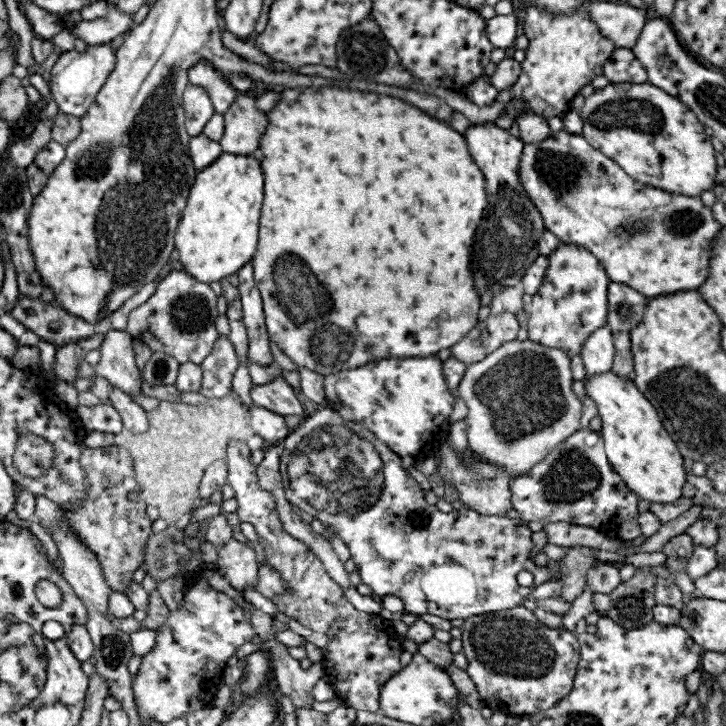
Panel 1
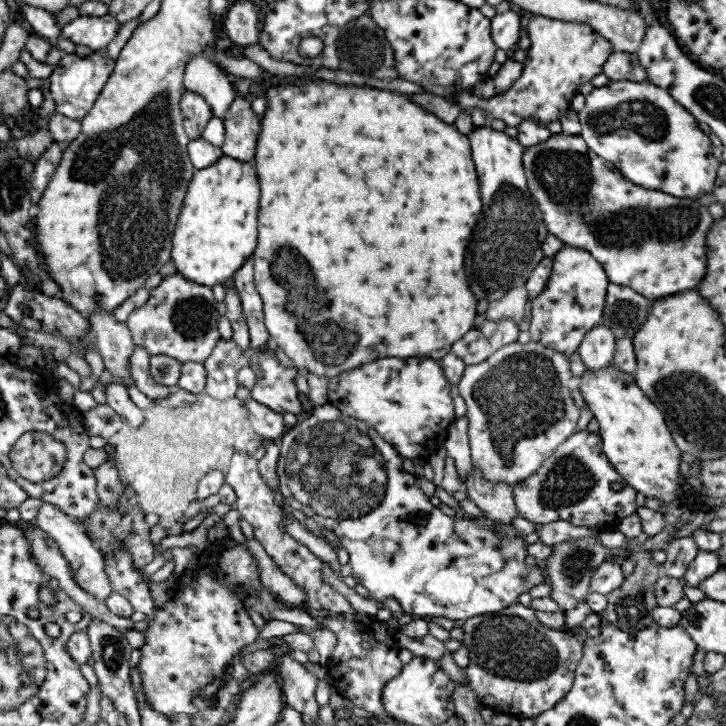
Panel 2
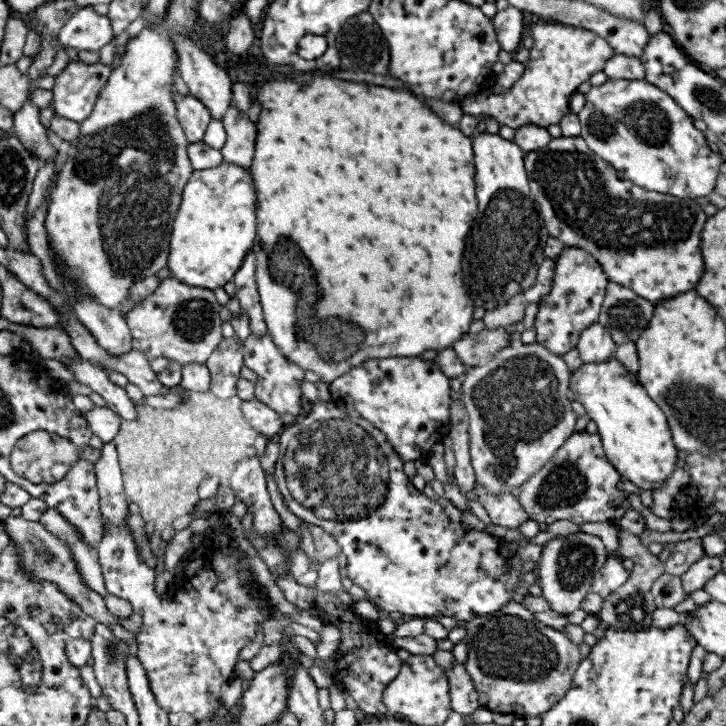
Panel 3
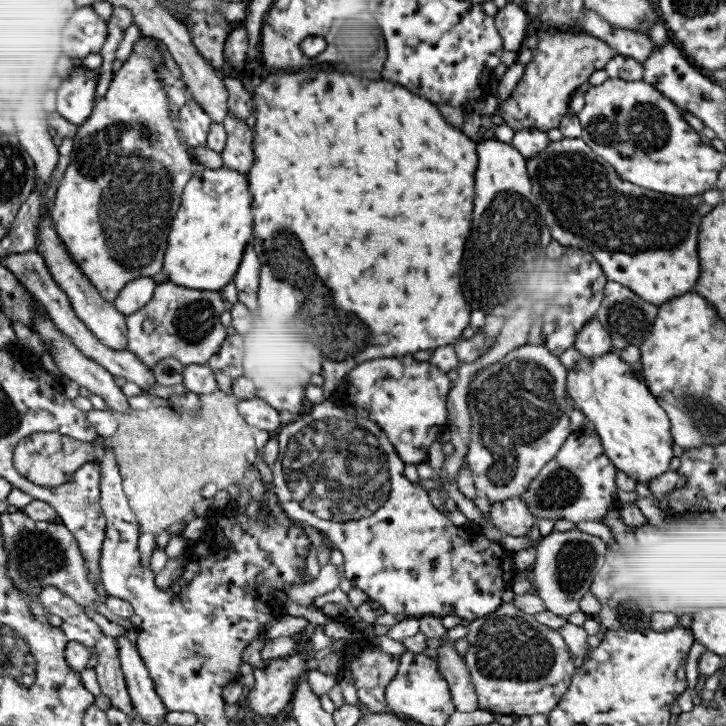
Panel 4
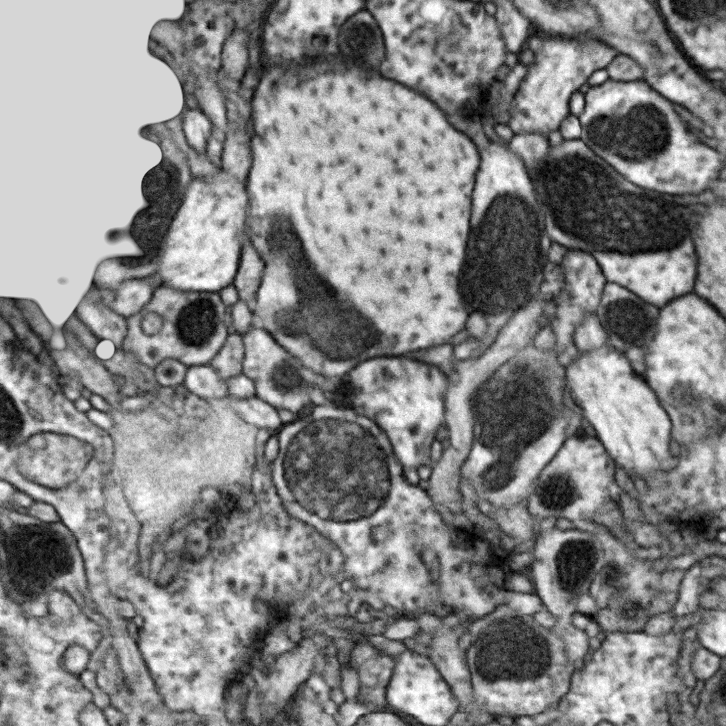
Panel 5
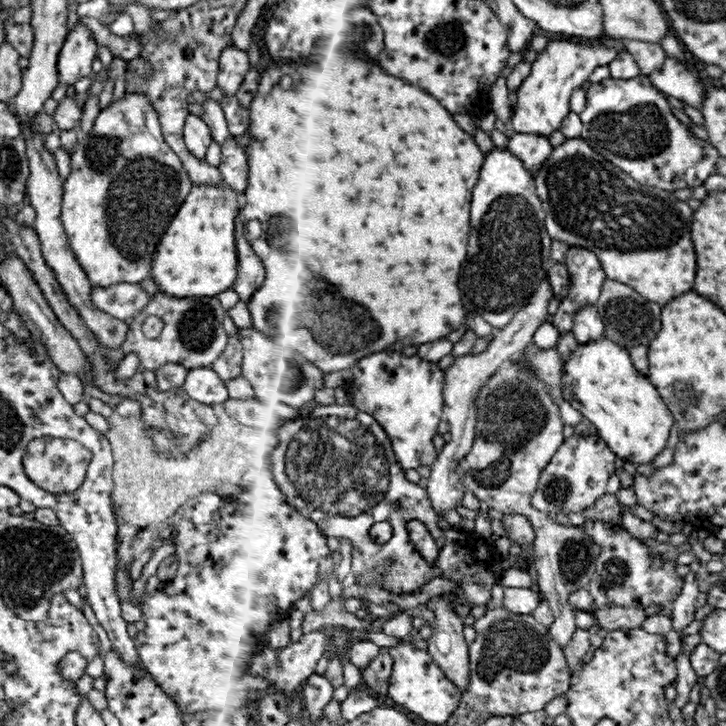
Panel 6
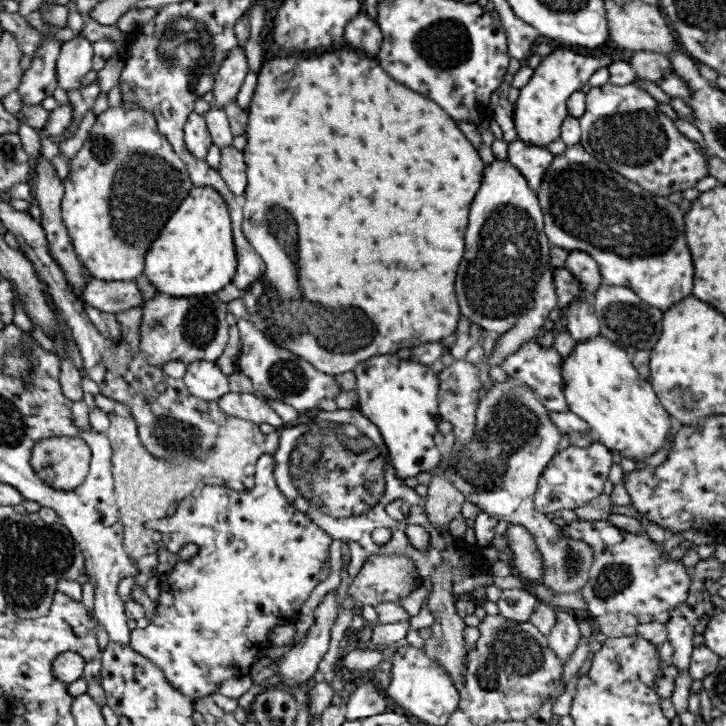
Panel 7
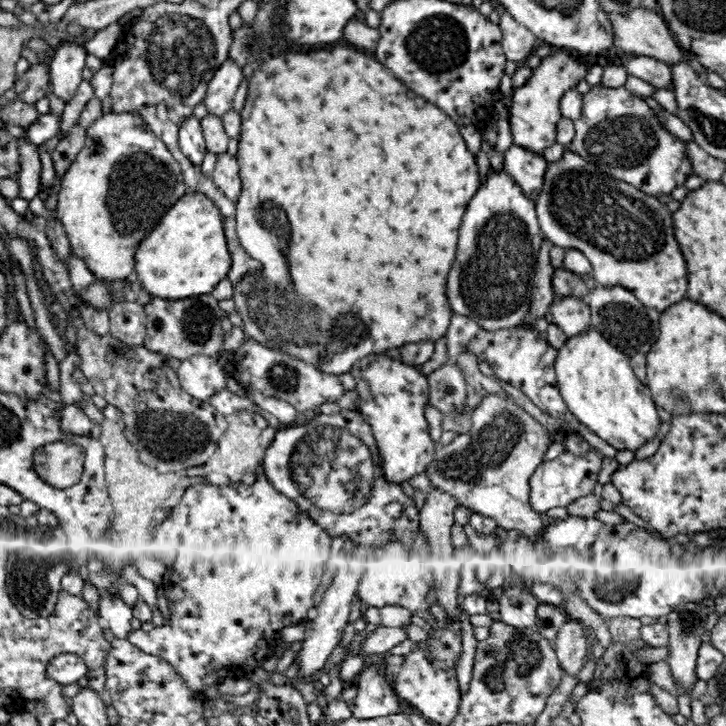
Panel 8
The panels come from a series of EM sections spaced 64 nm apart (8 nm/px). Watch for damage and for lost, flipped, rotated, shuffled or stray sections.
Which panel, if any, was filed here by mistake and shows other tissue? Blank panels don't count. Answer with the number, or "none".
none

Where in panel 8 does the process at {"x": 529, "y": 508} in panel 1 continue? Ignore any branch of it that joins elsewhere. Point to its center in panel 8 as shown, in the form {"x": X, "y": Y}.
{"x": 557, "y": 483}

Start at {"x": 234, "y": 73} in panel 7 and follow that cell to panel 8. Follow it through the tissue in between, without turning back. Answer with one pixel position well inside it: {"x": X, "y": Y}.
{"x": 219, "y": 98}

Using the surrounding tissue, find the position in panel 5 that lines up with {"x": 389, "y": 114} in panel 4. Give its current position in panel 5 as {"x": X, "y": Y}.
{"x": 389, "y": 114}

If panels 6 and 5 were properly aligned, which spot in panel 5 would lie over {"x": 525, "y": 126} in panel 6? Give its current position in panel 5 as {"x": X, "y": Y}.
{"x": 524, "y": 130}

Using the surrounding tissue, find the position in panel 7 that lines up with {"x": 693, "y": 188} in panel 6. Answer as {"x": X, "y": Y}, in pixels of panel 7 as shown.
{"x": 692, "y": 192}

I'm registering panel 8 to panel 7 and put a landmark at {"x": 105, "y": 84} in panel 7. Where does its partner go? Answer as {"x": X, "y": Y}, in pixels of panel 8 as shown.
{"x": 100, "y": 84}

